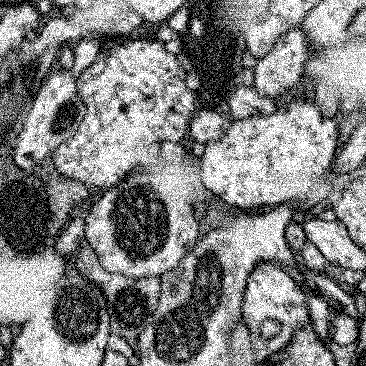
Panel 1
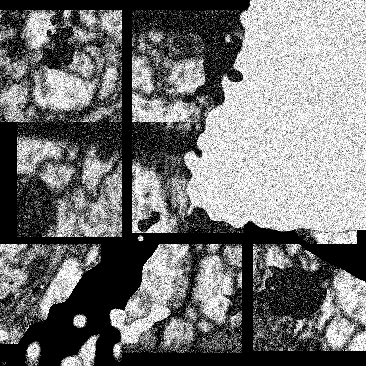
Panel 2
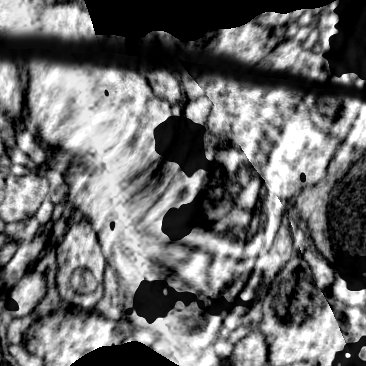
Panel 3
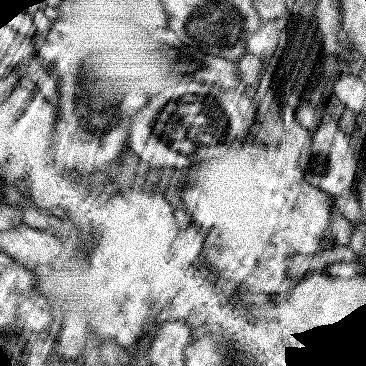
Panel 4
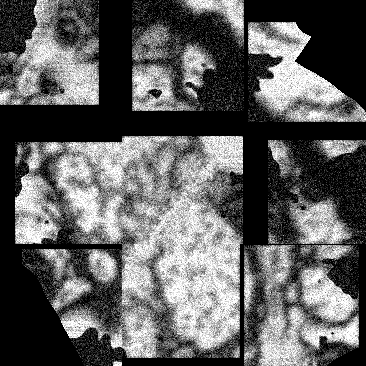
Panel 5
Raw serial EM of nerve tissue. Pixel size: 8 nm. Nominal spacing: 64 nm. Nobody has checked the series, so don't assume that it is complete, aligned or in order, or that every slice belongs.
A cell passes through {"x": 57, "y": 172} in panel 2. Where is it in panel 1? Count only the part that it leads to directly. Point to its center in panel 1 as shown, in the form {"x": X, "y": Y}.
{"x": 211, "y": 126}

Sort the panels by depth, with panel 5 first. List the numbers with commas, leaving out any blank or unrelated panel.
5, 1, 3, 4, 2

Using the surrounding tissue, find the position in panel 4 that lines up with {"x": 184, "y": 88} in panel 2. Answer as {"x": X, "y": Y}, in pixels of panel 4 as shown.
{"x": 180, "y": 347}

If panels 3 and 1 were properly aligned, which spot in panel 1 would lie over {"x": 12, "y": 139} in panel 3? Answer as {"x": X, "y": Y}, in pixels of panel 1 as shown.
{"x": 335, "y": 190}

